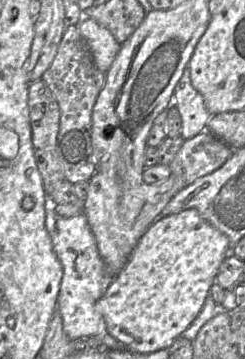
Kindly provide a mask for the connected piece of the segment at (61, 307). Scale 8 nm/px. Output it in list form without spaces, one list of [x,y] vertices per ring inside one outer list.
[[[46,194],[45,226],[63,268],[57,300],[57,311],[63,320],[63,330],[71,340],[95,338],[102,342],[102,338],[110,334],[104,317],[97,309],[97,302],[105,294],[115,276],[110,275],[105,267],[85,214],[65,218],[56,213],[56,206],[54,200]]]

